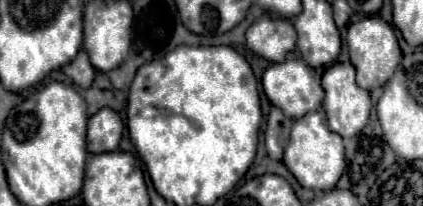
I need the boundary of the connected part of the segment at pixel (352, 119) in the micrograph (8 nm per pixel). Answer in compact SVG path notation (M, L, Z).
M349 59L344 60L343 62L336 61L335 64L331 64L323 78L321 78L321 86L325 90L325 98L323 98L323 110L327 114L327 122L329 122L329 128L333 128L333 132L337 132L341 138L349 138L349 136L355 136L365 124L367 124L367 118L369 118L369 112L371 112L371 100L369 100L369 92L359 88L357 82L355 82L356 70L353 68L353 64Z

